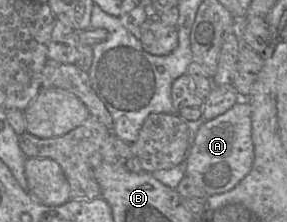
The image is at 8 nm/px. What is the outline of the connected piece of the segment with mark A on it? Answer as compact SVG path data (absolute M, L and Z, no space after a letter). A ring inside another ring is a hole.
M242 98L228 111L204 122L199 128L187 156L186 175L211 196L236 187L251 171L253 162L252 108L249 100Z

